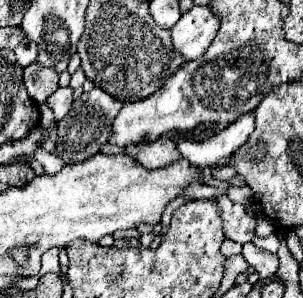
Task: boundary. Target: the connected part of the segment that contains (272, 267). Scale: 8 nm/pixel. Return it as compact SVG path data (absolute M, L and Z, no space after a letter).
M248 242L248 244L242 246L242 256L244 256L246 262L260 274L262 280L272 278L272 276L278 272L278 266L280 266L278 256L266 252L266 250L262 250L262 248L256 248L252 242Z

